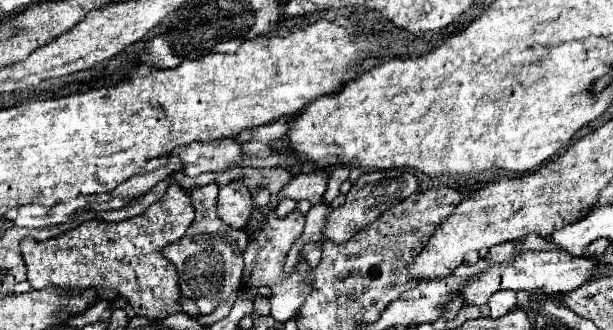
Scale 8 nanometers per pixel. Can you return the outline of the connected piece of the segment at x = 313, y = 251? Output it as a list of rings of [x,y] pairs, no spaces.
[[[306,244],[304,248],[302,248],[302,256],[306,258],[306,262],[310,264],[310,270],[318,264],[318,260],[320,260],[320,246],[316,246],[316,244]]]

